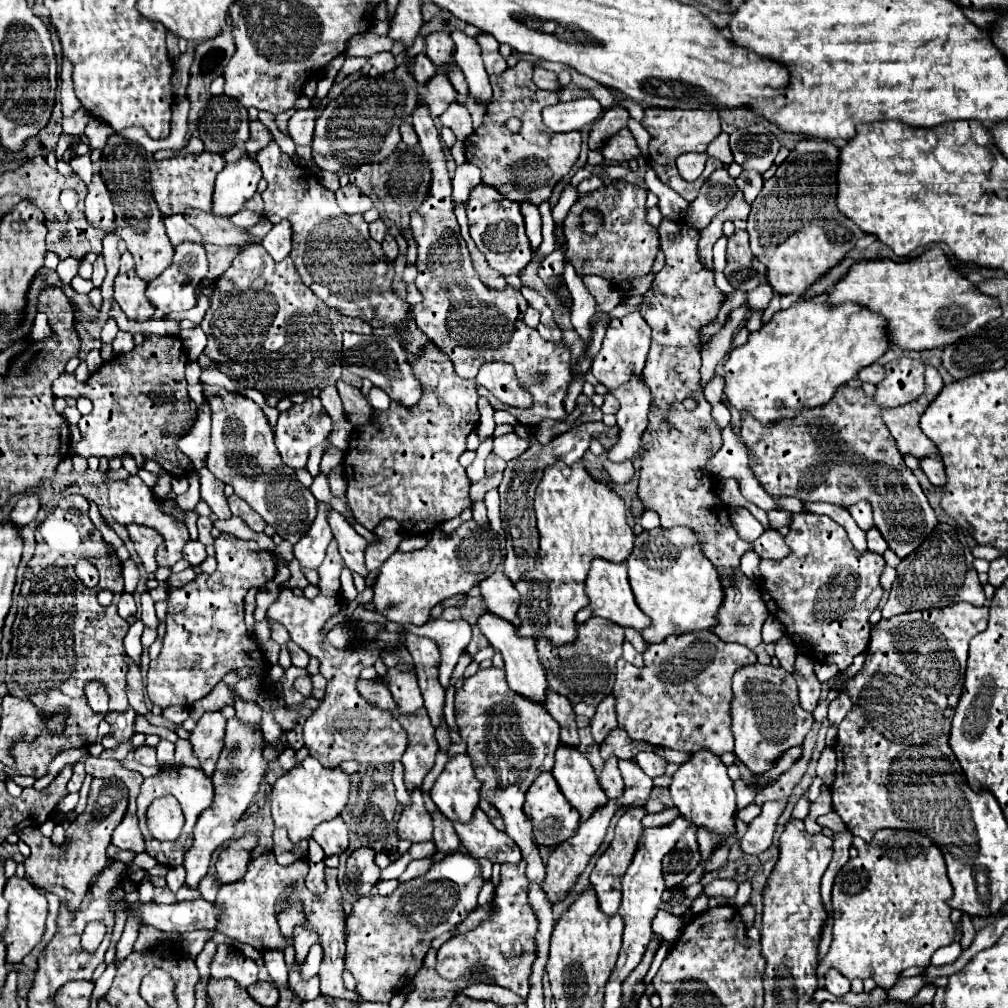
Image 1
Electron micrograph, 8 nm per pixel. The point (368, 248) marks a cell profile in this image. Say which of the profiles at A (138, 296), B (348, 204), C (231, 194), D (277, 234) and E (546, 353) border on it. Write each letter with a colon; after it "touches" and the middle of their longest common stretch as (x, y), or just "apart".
A: apart
B: touches (341, 208)
C: touches (260, 167)
D: touches (292, 232)
E: touches (421, 329)

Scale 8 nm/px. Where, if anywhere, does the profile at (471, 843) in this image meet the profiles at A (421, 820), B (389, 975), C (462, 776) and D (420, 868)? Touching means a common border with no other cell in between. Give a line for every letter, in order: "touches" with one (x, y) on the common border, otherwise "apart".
A: apart
B: touches (471, 856)
C: touches (470, 820)
D: apart

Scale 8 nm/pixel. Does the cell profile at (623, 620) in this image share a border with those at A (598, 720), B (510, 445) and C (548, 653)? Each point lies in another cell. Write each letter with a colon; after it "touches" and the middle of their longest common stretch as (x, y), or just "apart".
A: apart
B: apart
C: touches (602, 619)

